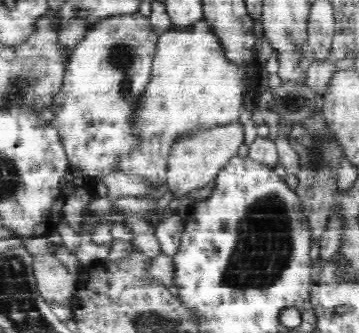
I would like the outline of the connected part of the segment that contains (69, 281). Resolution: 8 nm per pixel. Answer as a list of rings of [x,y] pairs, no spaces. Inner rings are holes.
[[[49,236],[24,238],[22,244],[32,255],[37,291],[47,303],[70,305],[77,292],[77,277],[62,265],[55,254],[48,252]]]

